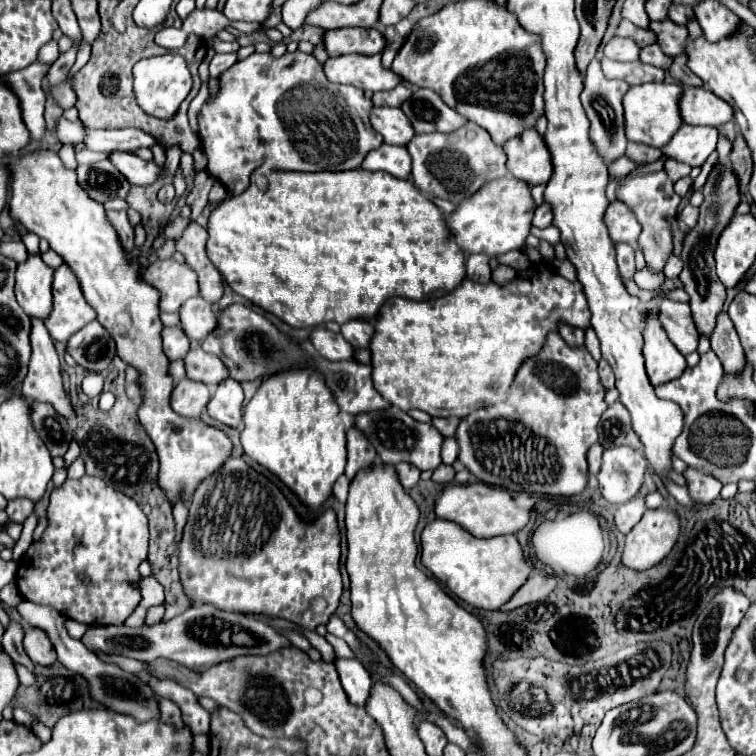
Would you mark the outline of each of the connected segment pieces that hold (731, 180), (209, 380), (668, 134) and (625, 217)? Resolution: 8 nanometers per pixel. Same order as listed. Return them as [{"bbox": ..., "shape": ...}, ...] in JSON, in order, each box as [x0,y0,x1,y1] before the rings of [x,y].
[{"bbox":[680,162,740,338],"shape":[[[718,162],[718,166],[712,170],[712,174],[708,176],[704,188],[704,204],[700,206],[700,218],[696,228],[692,228],[686,238],[684,238],[684,248],[682,248],[682,262],[684,262],[684,270],[680,272],[680,280],[684,284],[684,290],[690,296],[690,308],[692,308],[692,318],[696,322],[696,328],[702,336],[710,338],[714,326],[716,326],[716,318],[722,310],[722,304],[726,300],[726,288],[724,284],[718,280],[716,276],[716,268],[714,268],[714,248],[716,248],[716,240],[720,236],[720,232],[726,228],[726,224],[730,222],[734,208],[740,202],[740,192],[738,192],[738,178],[734,176],[730,162]]]},{"bbox":[184,348,228,386],"shape":[[[200,348],[190,350],[184,356],[184,362],[186,362],[188,378],[192,378],[196,382],[204,382],[208,386],[218,386],[228,376],[228,368],[222,366],[220,358],[216,358],[214,354],[208,354]]]},{"bbox":[624,84,682,148],"shape":[[[640,84],[632,86],[624,96],[624,124],[626,124],[626,138],[630,142],[648,144],[652,148],[662,148],[670,142],[676,130],[682,124],[678,100],[682,88],[676,84]]]},{"bbox":[604,200,640,244],"shape":[[[620,200],[612,202],[604,214],[604,224],[608,226],[610,238],[614,244],[628,242],[636,244],[640,236],[640,222],[636,222],[636,216],[628,206],[624,206]]]}]

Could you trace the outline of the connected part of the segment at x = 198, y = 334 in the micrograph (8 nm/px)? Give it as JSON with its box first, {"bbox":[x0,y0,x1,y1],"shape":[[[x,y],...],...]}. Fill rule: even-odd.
{"bbox":[180,296,216,340],"shape":[[[196,296],[180,308],[180,320],[190,340],[204,340],[212,332],[212,326],[216,326],[216,312],[208,302]]]}

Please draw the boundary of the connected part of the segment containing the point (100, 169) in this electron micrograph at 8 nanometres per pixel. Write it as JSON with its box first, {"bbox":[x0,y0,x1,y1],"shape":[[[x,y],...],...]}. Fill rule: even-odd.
{"bbox":[76,162,132,202],"shape":[[[96,162],[76,168],[78,182],[86,194],[96,202],[108,202],[114,198],[128,198],[132,184],[112,168],[112,162]]]}

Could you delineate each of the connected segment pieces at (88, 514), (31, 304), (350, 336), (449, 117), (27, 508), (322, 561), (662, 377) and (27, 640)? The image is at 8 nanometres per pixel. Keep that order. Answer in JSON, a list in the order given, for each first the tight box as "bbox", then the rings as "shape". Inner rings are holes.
[{"bbox":[16,476,148,626],"shape":[[[82,476],[80,480],[66,480],[60,488],[54,488],[52,496],[50,496],[50,506],[48,506],[48,528],[44,530],[42,538],[38,542],[32,542],[30,548],[26,550],[26,554],[22,556],[20,564],[18,564],[18,572],[16,572],[16,584],[20,590],[20,596],[26,600],[32,600],[36,604],[50,604],[54,606],[58,612],[62,612],[66,618],[72,618],[76,622],[88,624],[88,626],[106,626],[106,624],[124,624],[124,620],[132,614],[132,610],[138,606],[140,602],[140,592],[132,586],[132,582],[136,582],[140,578],[138,574],[138,564],[142,560],[146,560],[148,554],[148,520],[144,516],[144,512],[140,510],[140,506],[126,494],[116,492],[114,488],[110,488],[106,482],[102,482],[96,476]]]},{"bbox":[16,254,54,320],"shape":[[[32,254],[24,264],[18,264],[16,298],[18,298],[18,304],[24,308],[24,312],[32,318],[44,320],[52,312],[52,272],[54,270],[50,266],[46,266],[40,256],[32,256]]]},{"bbox":[342,320,374,348],"shape":[[[356,320],[356,322],[346,322],[342,326],[342,336],[354,346],[354,348],[370,348],[370,342],[374,338],[374,324]]]},{"bbox":[404,88,468,134],"shape":[[[420,88],[404,102],[404,114],[410,118],[414,130],[418,134],[428,132],[452,132],[468,122],[462,114],[456,114],[436,92],[428,88]]]},{"bbox":[6,498,34,524],"shape":[[[22,498],[22,500],[12,500],[12,502],[8,502],[8,506],[6,506],[8,518],[10,518],[12,522],[18,522],[18,524],[22,524],[22,522],[32,514],[32,510],[34,510],[34,504],[32,504],[30,500],[26,500],[26,498]]]},{"bbox":[178,458,342,630],"shape":[[[230,458],[218,472],[214,472],[212,476],[208,476],[194,492],[192,502],[190,502],[190,516],[188,516],[188,524],[184,528],[184,536],[178,544],[178,560],[180,560],[180,578],[184,584],[184,592],[190,596],[192,602],[200,602],[200,604],[214,604],[222,610],[228,612],[250,612],[250,614],[268,614],[268,616],[278,616],[278,618],[286,618],[292,620],[296,624],[300,624],[302,628],[310,628],[314,630],[318,624],[326,624],[328,618],[334,614],[334,610],[338,608],[340,596],[342,596],[342,576],[340,576],[340,528],[336,522],[336,512],[332,508],[328,508],[322,516],[318,516],[316,520],[308,522],[306,528],[302,528],[302,518],[298,516],[298,512],[294,510],[294,506],[286,500],[286,496],[282,494],[282,490],[268,482],[268,478],[256,470],[252,470],[242,458]],[[314,598],[322,598],[326,600],[326,610],[324,614],[314,614],[310,608],[310,602]]]},{"bbox":[642,314,686,386],"shape":[[[652,314],[648,322],[644,322],[644,348],[642,354],[646,358],[646,372],[654,386],[670,382],[678,378],[686,368],[686,358],[672,346],[670,338],[664,334],[660,326],[658,314]]]},{"bbox":[24,626,56,666],"shape":[[[34,626],[28,628],[24,634],[24,650],[36,664],[48,666],[56,660],[56,652],[50,638],[44,634],[44,630]]]}]

